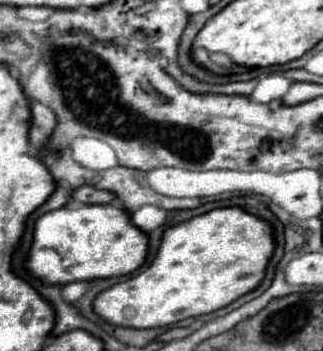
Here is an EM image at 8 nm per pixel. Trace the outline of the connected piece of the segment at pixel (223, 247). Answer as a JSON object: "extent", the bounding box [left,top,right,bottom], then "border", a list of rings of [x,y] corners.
{"extent":[93,207,275,329],"border":[[[239,207],[213,209],[209,213],[191,217],[185,223],[167,227],[151,265],[145,267],[139,275],[127,281],[119,281],[111,285],[109,289],[101,291],[93,299],[93,311],[107,323],[113,323],[119,327],[137,327],[137,329],[165,327],[165,325],[179,323],[187,317],[213,313],[229,305],[231,301],[239,299],[241,295],[253,291],[263,281],[265,267],[269,263],[273,249],[275,249],[273,229],[265,221],[245,213]]]}

